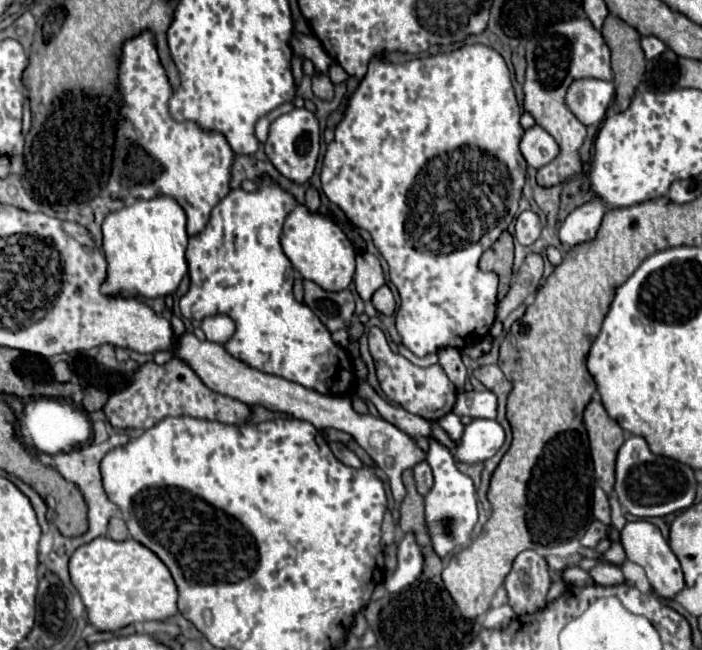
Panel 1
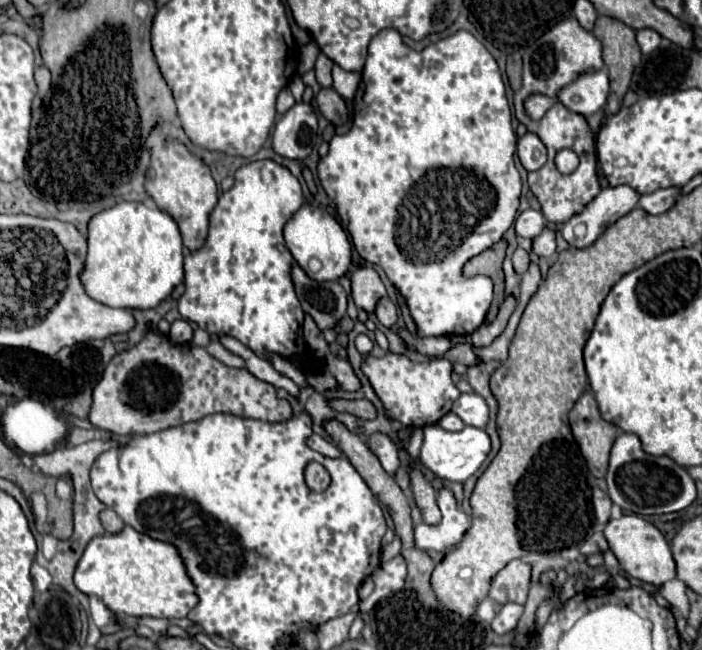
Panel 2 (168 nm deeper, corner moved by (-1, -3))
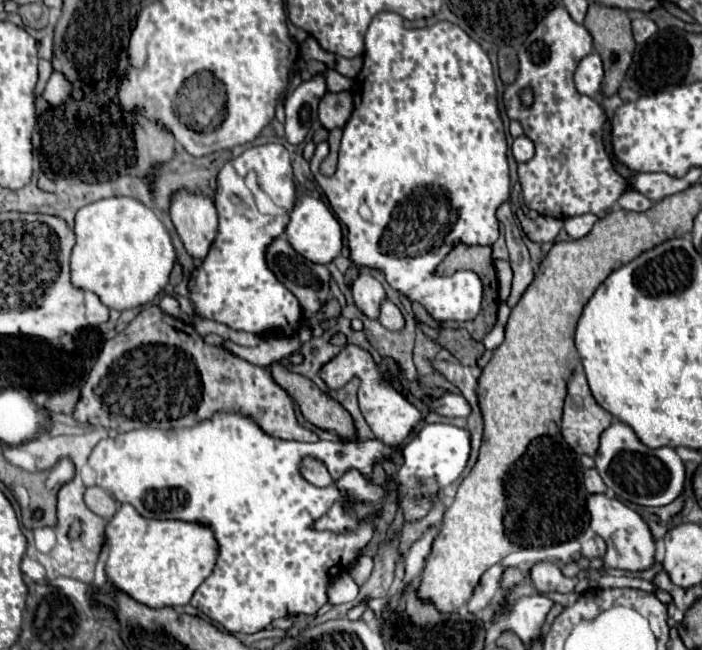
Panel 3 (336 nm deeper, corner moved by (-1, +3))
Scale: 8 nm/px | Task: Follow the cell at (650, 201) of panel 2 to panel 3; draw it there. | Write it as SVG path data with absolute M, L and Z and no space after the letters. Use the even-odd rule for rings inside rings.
M627 191L627 193L623 193L617 203L619 203L623 209L629 209L629 211L647 211L647 209L651 209L651 207L655 205L651 199L643 197L643 195L637 193L637 191Z

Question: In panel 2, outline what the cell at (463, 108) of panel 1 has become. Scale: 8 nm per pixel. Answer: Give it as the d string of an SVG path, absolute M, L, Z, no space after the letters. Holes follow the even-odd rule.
M381 29L369 43L369 55L363 69L363 79L353 99L353 109L357 111L353 117L351 131L347 135L335 135L329 141L327 155L317 165L319 181L327 193L327 197L335 203L337 213L345 227L351 233L353 245L357 253L373 265L381 265L391 283L401 289L405 297L411 317L417 323L417 331L421 337L439 337L439 335L469 335L473 333L487 315L487 309L493 299L493 283L465 283L461 275L461 267L467 259L479 255L481 251L489 249L497 241L501 241L503 233L513 225L515 213L519 209L519 195L521 195L521 177L513 161L513 153L517 147L517 139L511 127L511 109L505 97L503 77L491 53L479 43L469 31L457 31L437 43L427 45L423 51L415 51L403 43L397 29Z

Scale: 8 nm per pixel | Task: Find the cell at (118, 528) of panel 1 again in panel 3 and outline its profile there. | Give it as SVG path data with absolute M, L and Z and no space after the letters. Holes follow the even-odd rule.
M93 485L93 487L87 489L87 493L85 493L85 503L87 503L87 507L89 507L93 513L97 513L97 515L103 517L103 519L111 519L111 517L115 515L115 511L117 511L115 499L113 499L107 491L103 491L101 487L97 487L97 485Z

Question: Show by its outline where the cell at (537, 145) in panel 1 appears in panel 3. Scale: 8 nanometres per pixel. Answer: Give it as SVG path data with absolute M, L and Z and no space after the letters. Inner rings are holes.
M521 135L513 141L513 157L517 163L527 163L527 161L531 161L533 155L535 155L535 145L529 137Z

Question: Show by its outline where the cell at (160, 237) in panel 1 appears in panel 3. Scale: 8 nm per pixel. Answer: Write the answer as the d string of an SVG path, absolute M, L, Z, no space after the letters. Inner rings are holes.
M111 197L89 203L75 217L77 243L71 255L71 281L79 289L93 291L117 311L145 305L159 295L175 265L177 253L161 219L133 197Z

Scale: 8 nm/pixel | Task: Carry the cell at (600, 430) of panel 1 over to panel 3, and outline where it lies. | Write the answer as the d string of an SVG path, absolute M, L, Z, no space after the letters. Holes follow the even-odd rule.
M575 371L571 381L569 381L569 389L567 389L567 399L565 399L565 411L563 411L563 423L561 423L561 433L565 437L565 441L569 443L569 447L579 453L579 455L589 455L593 457L599 449L599 437L601 433L611 425L613 417L597 405L597 401L591 395L591 389L587 385L585 373L583 371Z

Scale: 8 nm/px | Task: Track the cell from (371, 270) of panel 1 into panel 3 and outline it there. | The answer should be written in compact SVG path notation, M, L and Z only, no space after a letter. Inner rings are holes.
M361 273L351 285L351 293L355 305L365 317L379 317L379 305L385 299L385 289L371 273Z

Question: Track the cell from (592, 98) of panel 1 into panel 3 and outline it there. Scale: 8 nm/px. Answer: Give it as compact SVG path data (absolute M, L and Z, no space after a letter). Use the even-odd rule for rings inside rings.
M593 51L579 63L575 71L575 87L579 93L593 97L595 93L599 93L601 83L603 83L603 63L599 53Z

